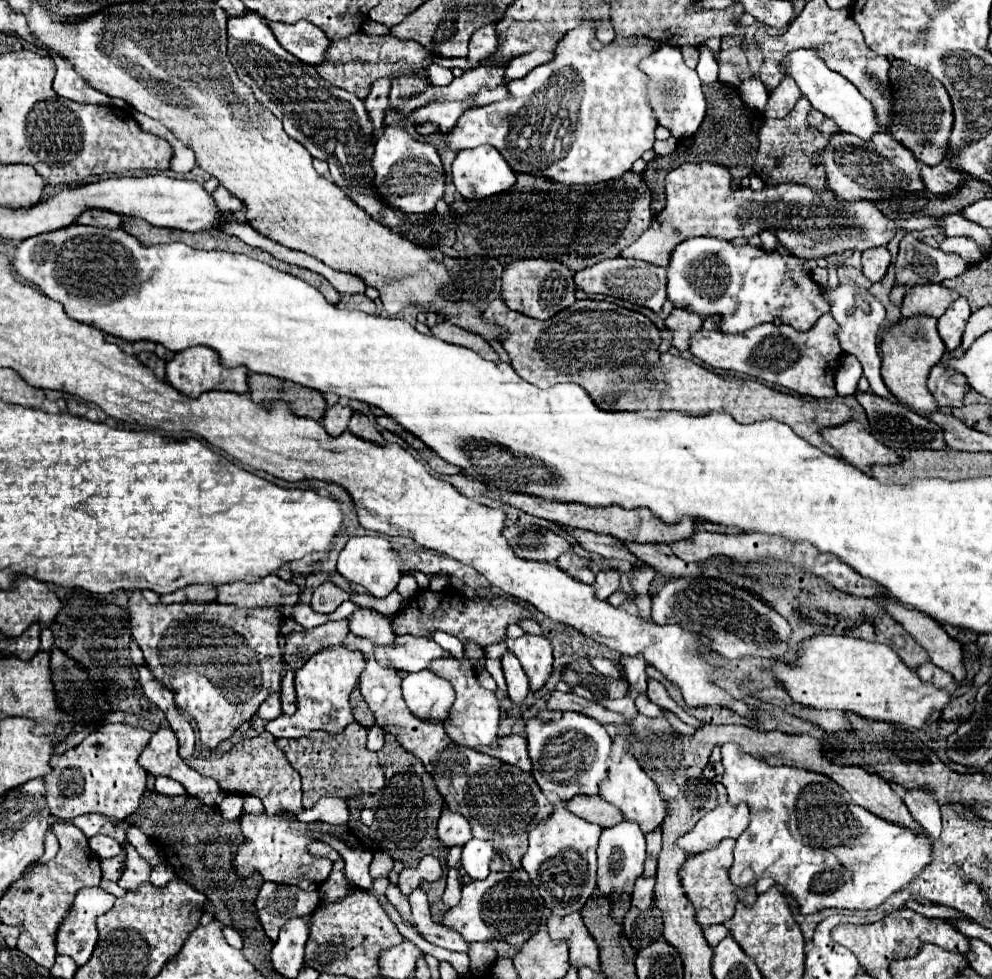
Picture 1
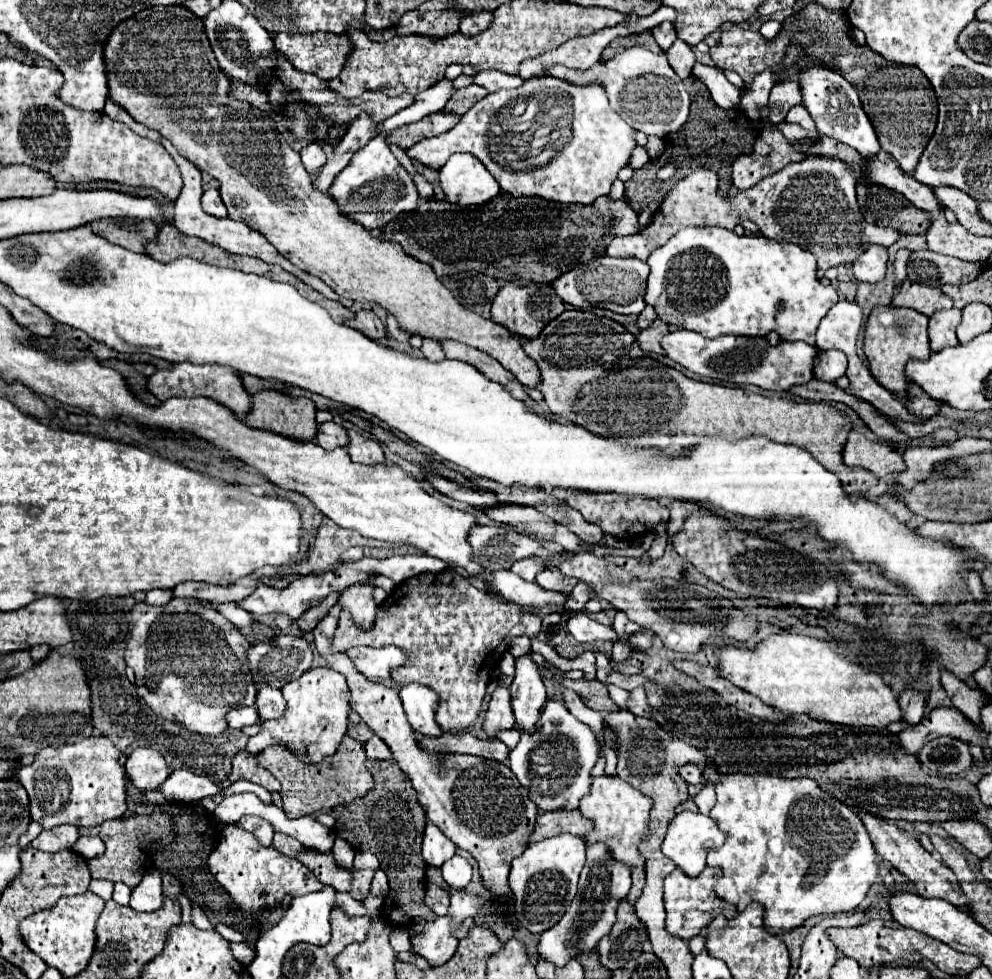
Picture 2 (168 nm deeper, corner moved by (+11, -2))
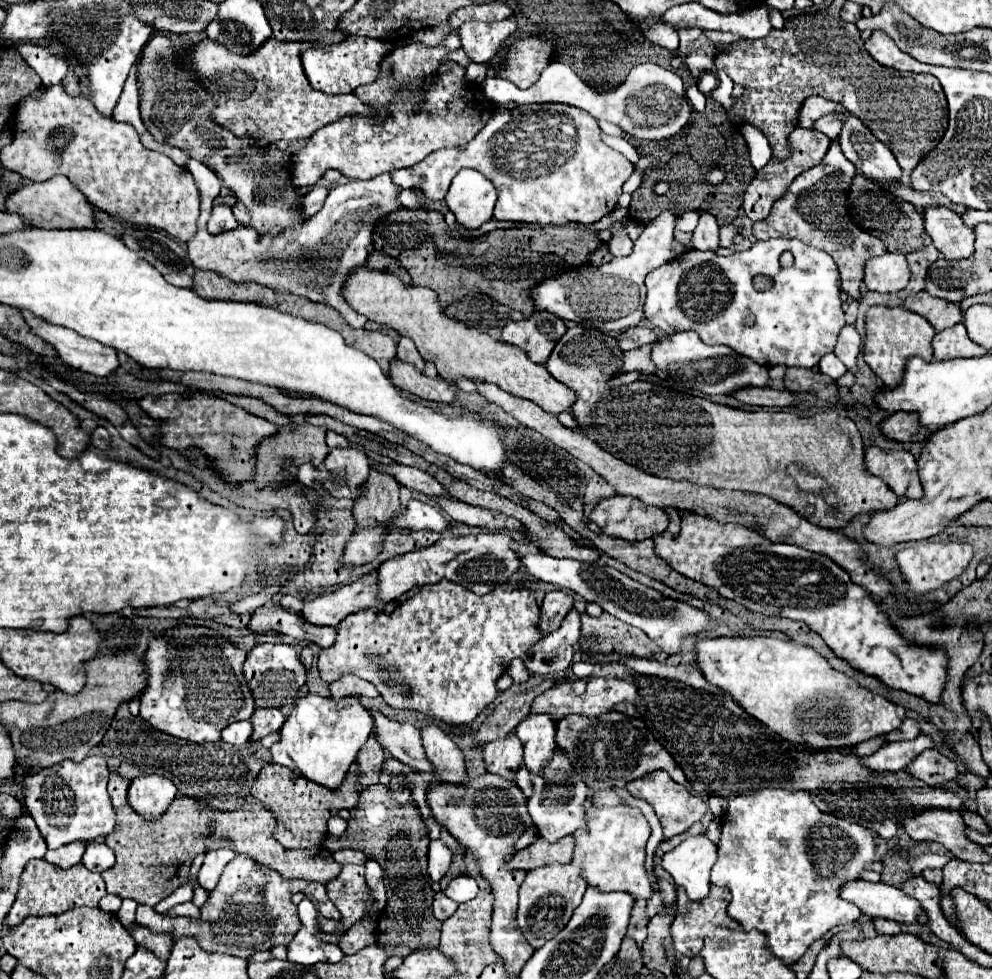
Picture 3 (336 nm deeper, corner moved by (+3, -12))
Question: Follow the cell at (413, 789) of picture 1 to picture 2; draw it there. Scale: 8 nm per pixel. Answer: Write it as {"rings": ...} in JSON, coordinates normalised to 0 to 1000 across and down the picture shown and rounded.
{"rings":[[[371,776],[369,778],[373,791],[377,793],[377,805],[367,813],[357,817],[355,821],[339,823],[335,834],[339,836],[337,852],[355,862],[357,868],[371,868],[381,874],[385,889],[393,901],[393,913],[397,921],[387,921],[383,936],[393,946],[413,946],[419,936],[427,936],[429,940],[438,940],[440,934],[427,923],[429,909],[429,887],[423,872],[425,852],[429,844],[429,829],[421,819],[421,811],[415,805],[411,793],[399,782],[399,778],[387,776]]]}

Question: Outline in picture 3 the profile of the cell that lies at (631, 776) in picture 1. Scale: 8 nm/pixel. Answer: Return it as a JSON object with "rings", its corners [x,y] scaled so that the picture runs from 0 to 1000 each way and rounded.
{"rings":[[[617,823],[617,825],[593,825],[591,829],[591,846],[579,852],[579,876],[577,880],[587,887],[587,897],[595,907],[603,907],[605,911],[633,911],[639,919],[655,919],[657,905],[651,893],[651,860],[655,856],[655,842],[643,825],[637,823]]]}

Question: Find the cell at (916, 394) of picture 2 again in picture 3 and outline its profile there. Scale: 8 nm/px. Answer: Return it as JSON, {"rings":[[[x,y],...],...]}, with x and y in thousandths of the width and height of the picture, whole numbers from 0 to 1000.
{"rings":[[[901,421],[889,429],[885,439],[901,451],[931,451],[935,447],[935,439],[929,437],[923,423],[917,421]]]}

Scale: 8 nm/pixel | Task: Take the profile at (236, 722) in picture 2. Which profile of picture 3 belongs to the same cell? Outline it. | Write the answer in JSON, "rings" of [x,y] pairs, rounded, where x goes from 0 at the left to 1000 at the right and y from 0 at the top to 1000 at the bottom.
{"rings":[[[250,735],[236,737],[230,744],[226,744],[224,756],[230,758],[230,760],[236,760],[236,762],[244,762],[252,756],[252,750],[254,750],[254,740]]]}

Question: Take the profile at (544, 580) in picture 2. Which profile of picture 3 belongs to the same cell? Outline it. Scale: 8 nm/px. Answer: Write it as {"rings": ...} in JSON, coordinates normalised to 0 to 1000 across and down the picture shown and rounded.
{"rings":[[[565,603],[552,605],[546,619],[544,619],[544,644],[548,648],[554,648],[565,641],[569,629],[577,621],[577,611]]]}

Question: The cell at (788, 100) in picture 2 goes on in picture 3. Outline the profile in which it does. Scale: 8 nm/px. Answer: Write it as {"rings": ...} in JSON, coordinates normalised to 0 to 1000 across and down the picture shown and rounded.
{"rings":[[[817,98],[808,110],[806,110],[806,129],[808,131],[819,131],[819,127],[829,121],[831,116],[839,116],[847,112],[843,104],[837,104],[833,100],[827,100],[827,98]]]}

